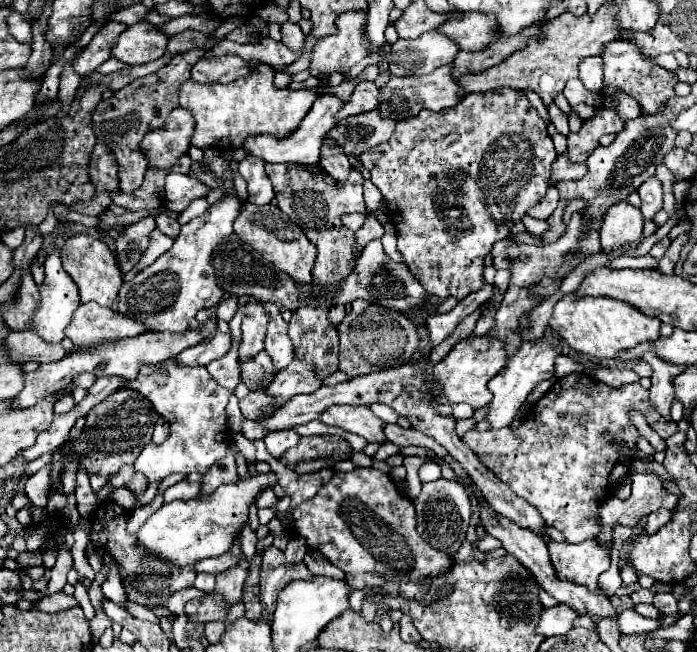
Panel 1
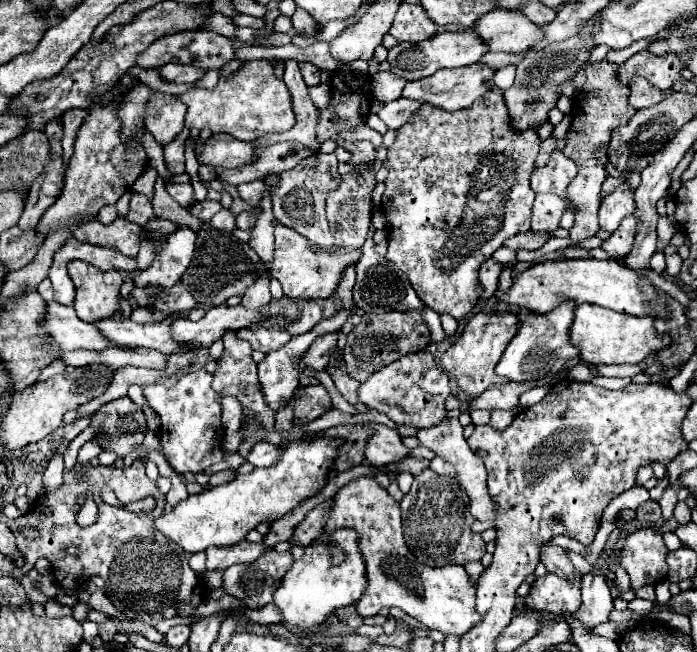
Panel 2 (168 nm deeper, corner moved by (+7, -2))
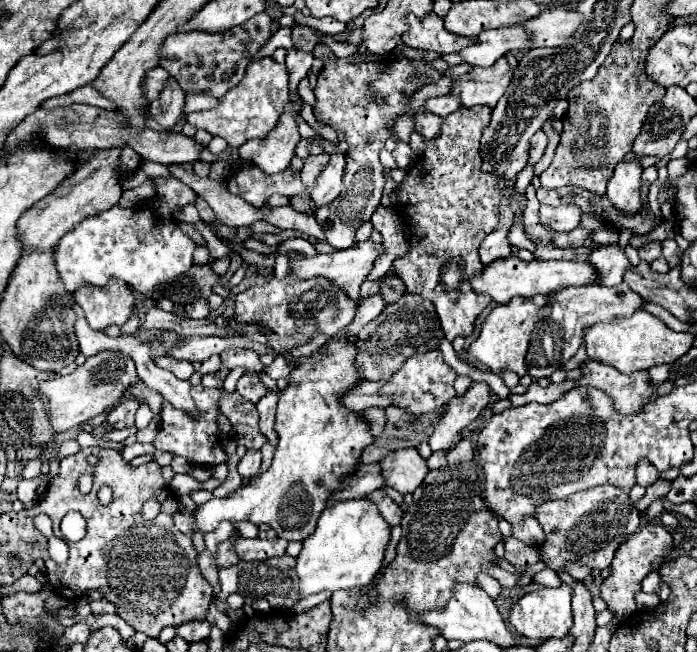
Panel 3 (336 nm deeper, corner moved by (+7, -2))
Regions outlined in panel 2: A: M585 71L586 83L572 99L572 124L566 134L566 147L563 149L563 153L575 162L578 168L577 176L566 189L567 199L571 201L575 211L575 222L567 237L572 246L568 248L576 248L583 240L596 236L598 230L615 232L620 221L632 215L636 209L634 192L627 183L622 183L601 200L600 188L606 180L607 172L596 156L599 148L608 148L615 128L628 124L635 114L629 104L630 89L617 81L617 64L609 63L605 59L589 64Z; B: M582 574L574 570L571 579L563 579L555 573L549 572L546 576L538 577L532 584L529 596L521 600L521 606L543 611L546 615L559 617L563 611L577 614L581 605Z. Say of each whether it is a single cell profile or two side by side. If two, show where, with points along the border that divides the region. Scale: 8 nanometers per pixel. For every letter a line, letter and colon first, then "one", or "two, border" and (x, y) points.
A: two, border (601, 200), (598, 207), (598, 226), (600, 229)
B: one

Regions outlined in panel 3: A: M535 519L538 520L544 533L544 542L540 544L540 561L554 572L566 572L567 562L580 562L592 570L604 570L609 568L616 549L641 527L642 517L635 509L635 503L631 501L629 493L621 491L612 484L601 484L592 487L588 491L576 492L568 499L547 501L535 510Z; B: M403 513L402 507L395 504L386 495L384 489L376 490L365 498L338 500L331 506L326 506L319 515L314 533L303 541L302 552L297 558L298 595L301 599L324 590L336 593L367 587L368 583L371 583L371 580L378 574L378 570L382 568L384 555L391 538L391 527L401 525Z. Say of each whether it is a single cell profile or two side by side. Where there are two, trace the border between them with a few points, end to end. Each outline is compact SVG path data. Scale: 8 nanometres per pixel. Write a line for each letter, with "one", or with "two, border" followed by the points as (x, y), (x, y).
A: one
B: two, border (367, 497), (375, 504), (382, 518), (391, 526)

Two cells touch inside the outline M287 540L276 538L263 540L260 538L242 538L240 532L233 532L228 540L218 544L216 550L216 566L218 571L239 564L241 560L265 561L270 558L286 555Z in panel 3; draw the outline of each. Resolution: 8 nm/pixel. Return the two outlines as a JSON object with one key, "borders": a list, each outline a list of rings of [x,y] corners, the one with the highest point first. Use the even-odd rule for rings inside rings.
{"borders":[[[[235,531],[228,540],[224,540],[218,544],[215,560],[218,571],[240,563],[241,559],[238,557],[237,552],[233,551],[234,542],[239,540],[240,537],[240,532]]],[[[242,538],[234,542],[233,551],[241,560],[265,561],[270,558],[286,555],[287,540],[276,538],[263,540],[260,538]]]]}

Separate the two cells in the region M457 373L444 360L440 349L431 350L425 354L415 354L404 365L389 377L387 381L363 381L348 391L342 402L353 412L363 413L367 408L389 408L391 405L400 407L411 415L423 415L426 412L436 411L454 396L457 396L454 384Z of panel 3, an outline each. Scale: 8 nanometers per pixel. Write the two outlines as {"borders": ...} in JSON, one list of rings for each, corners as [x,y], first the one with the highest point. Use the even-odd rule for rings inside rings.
{"borders":[[[[440,349],[431,350],[425,354],[415,354],[405,360],[404,365],[381,387],[379,395],[393,399],[393,405],[411,415],[423,415],[448,405],[448,402],[457,396],[454,389],[456,378],[456,371],[444,360]]],[[[387,381],[360,382],[358,386],[354,386],[345,394],[342,402],[348,409],[360,413],[372,407],[389,408],[393,405],[393,399],[379,395],[381,387],[386,383]]]]}

